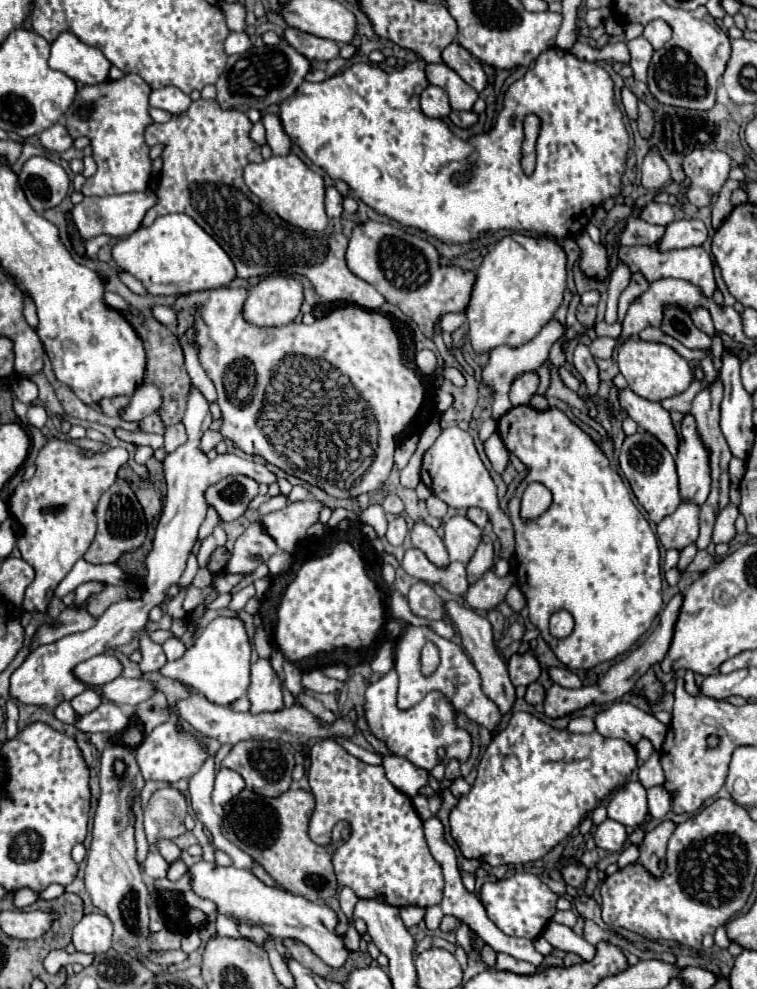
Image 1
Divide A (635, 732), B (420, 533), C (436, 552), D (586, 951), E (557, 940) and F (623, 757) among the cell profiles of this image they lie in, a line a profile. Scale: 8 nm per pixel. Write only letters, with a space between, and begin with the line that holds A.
A
B C
D E
F

